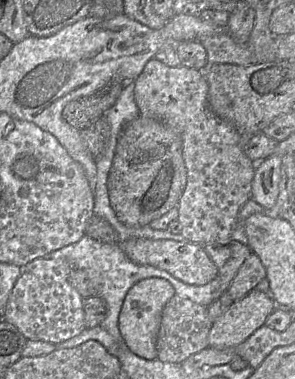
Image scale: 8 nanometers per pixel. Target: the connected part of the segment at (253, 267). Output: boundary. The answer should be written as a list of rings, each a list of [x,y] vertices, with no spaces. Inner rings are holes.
[[[251,253],[238,270],[227,291],[234,301],[240,300],[264,279],[266,279],[265,267],[260,258]]]

